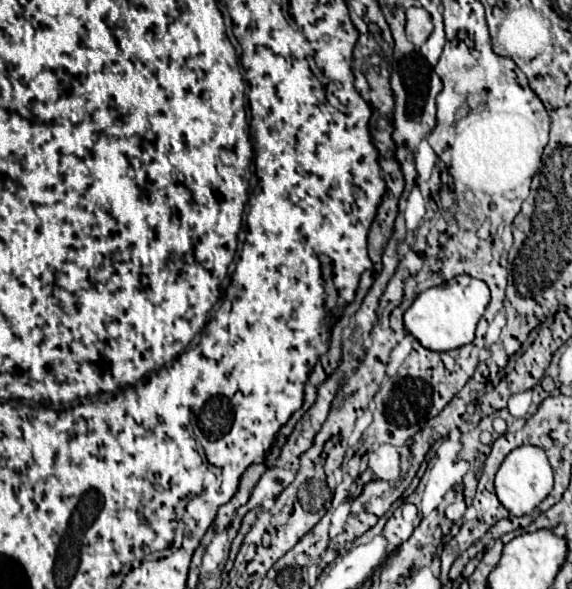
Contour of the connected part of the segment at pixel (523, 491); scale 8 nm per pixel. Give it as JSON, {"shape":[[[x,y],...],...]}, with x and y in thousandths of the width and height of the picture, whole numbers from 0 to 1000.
{"shape":[[[913,756],[902,759],[874,789],[867,803],[867,840],[874,854],[902,878],[913,878],[937,864],[941,854],[948,854],[958,837],[965,834],[965,796],[958,786],[955,769],[944,759],[934,756]]]}

